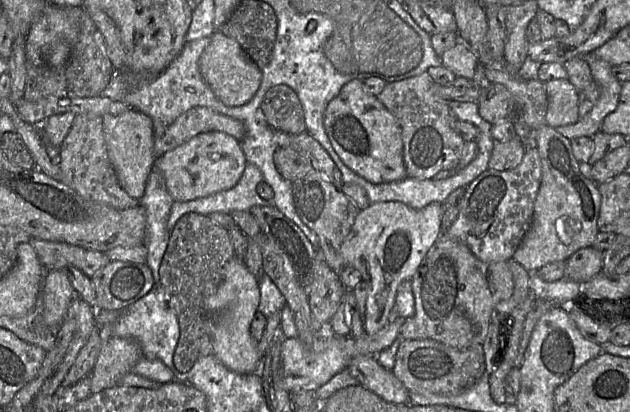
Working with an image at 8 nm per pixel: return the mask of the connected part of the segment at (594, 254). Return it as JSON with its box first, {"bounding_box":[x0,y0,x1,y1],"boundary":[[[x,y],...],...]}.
{"bounding_box":[564,247,604,284],"boundary":[[[592,247],[578,250],[565,261],[564,278],[584,284],[601,272],[604,252]]]}

